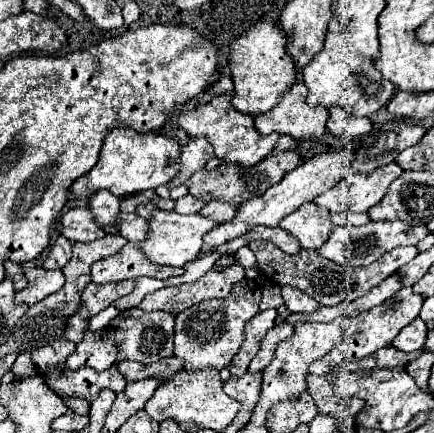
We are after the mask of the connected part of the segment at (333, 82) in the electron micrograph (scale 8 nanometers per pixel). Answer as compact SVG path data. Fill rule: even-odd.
M333 30L327 32L323 50L301 70L303 82L309 90L307 104L309 106L343 106L353 116L369 116L383 108L391 98L395 86L381 76L375 68L375 60L369 60L367 56L355 56L345 50L341 42L345 42L345 30Z

